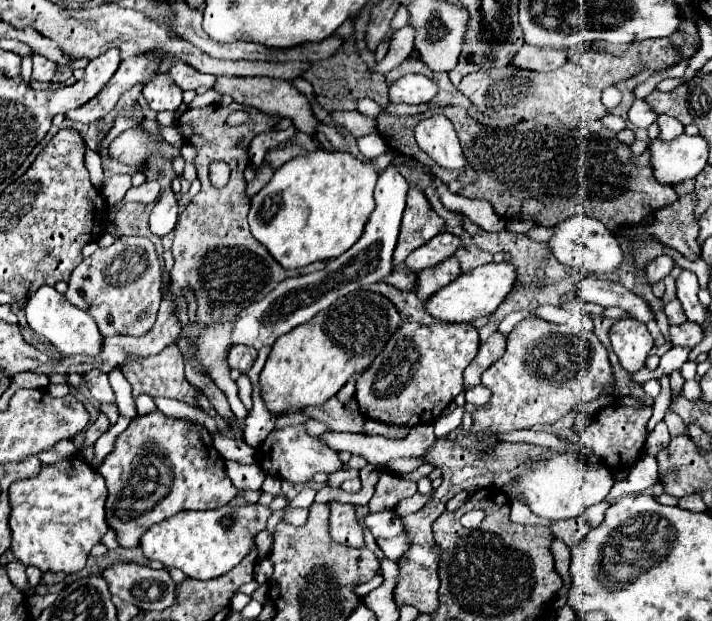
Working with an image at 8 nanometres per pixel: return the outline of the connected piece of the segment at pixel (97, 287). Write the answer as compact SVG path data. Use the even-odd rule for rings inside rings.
M121 236L109 248L97 248L89 258L85 258L73 272L71 280L67 282L67 292L63 294L69 304L89 312L103 336L143 336L151 330L159 304L161 304L161 274L159 274L159 260L155 254L155 246L147 238L139 236Z

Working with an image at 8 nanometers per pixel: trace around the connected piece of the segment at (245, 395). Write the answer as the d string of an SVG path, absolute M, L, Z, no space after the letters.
M242 374L237 380L238 386L238 395L241 401L243 402L248 413L252 410L252 384L249 377L246 374Z

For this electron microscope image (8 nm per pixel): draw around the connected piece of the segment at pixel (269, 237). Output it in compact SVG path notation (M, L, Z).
M315 150L307 156L297 156L289 162L285 162L271 178L271 182L259 190L251 198L249 208L249 228L257 242L261 242L269 254L285 268L301 268L307 264L313 264L317 260L333 260L341 256L349 246L353 246L363 226L367 224L367 218L373 212L373 190L377 182L377 170L387 168L393 162L393 154L385 152L377 160L371 162L359 162L347 152L327 152L327 150Z

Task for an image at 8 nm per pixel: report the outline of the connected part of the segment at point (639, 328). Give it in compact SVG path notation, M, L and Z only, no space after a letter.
M625 318L611 328L611 344L621 366L633 374L645 366L645 360L653 348L653 338L645 324Z

